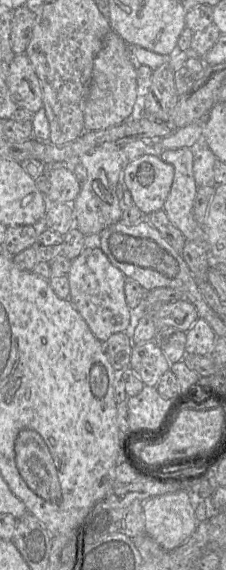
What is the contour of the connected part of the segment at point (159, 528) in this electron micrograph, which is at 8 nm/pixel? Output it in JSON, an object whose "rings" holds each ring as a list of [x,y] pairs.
{"rings":[[[188,490],[155,496],[143,502],[144,532],[163,550],[172,551],[195,531],[197,498]]]}

